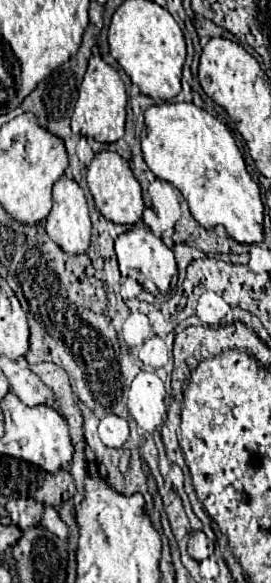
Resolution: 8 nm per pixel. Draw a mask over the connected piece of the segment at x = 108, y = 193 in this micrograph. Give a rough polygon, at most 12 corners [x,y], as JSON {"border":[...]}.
{"border":[[101,151],[87,169],[95,207],[135,225],[145,209],[129,163]]}

